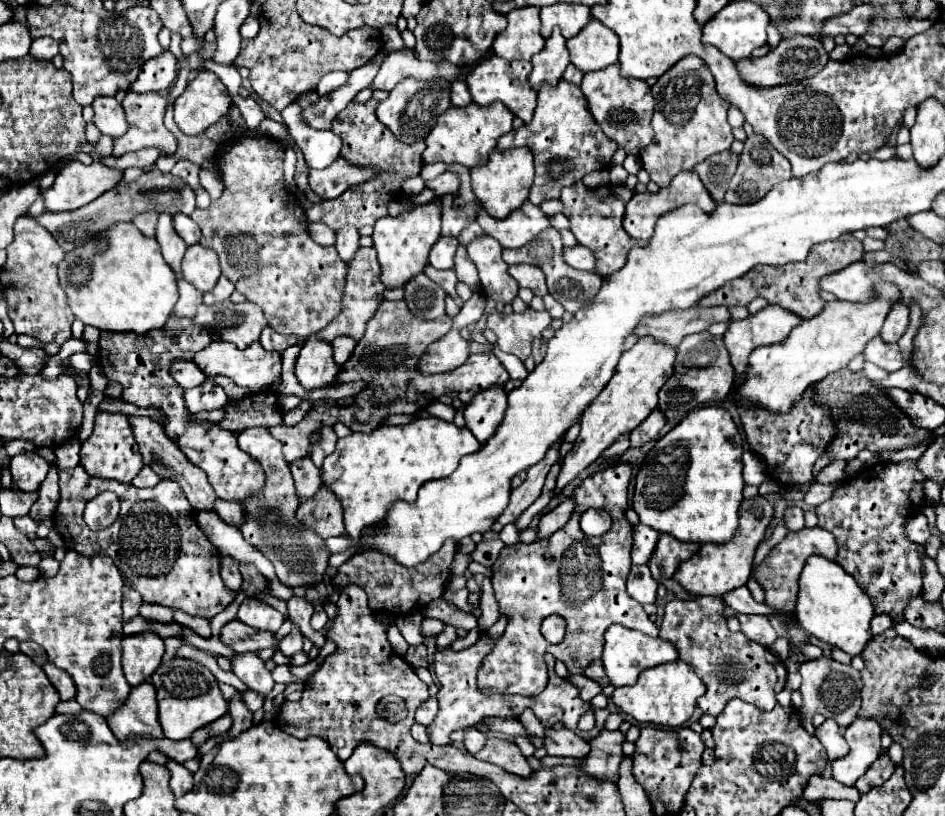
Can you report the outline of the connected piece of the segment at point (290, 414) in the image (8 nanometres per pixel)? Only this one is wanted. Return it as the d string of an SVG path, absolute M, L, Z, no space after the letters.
M301 401L299 407L295 407L295 409L291 409L291 411L287 411L287 413L283 415L283 423L285 423L285 425L295 425L295 423L299 423L299 421L307 415L309 409L311 409L311 403L309 403L309 401Z

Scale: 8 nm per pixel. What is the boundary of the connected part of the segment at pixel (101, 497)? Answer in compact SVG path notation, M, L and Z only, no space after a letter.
M109 491L99 493L91 503L87 503L83 514L86 525L92 531L109 527L117 517L119 517L119 499Z

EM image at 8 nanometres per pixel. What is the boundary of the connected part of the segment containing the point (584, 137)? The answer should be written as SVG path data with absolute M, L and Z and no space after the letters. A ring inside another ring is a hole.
M561 79L557 85L543 85L539 89L537 109L531 123L509 131L497 143L497 149L501 151L511 147L529 147L533 151L535 176L528 200L535 205L541 205L545 199L559 199L565 185L581 181L583 175L591 171L605 169L611 165L613 153L617 151L617 143L611 141L591 117L581 89L565 79Z

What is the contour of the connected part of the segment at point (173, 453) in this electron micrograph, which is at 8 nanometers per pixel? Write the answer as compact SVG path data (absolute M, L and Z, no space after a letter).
M129 417L129 419L131 419L131 425L135 427L135 439L139 443L143 463L149 465L161 479L173 479L173 475L175 475L175 481L185 491L189 503L197 511L211 511L217 495L215 495L215 491L211 491L211 485L207 483L207 475L199 467L195 467L171 439L167 439L163 427L157 421L153 421L149 417Z

